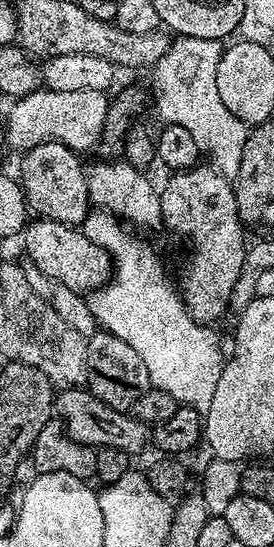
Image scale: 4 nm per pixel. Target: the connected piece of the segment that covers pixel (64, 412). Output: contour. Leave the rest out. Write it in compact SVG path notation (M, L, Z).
M89 389L59 390L56 395L56 415L62 426L66 428L66 434L75 443L85 447L95 449L111 447L120 449L125 455L137 457L152 443L152 431L147 424L134 418L133 414L123 413L104 405L104 401L96 398Z

